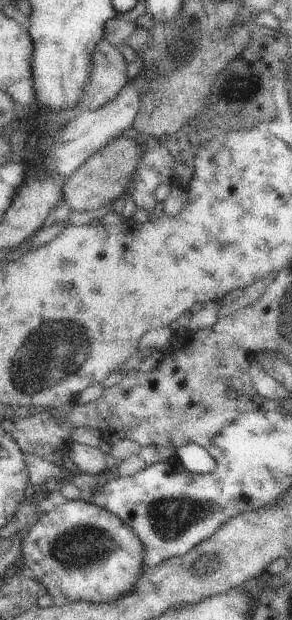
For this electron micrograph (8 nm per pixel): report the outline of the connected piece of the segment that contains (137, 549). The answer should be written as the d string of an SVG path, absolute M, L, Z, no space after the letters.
M74 500L45 513L23 540L23 559L47 587L48 593L65 603L115 602L137 588L145 576L145 542L129 522L107 507Z

